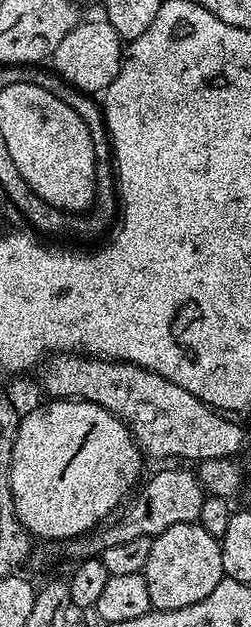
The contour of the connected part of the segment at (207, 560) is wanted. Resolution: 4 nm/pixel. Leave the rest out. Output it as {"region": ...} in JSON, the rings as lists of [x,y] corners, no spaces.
{"region":[[[200,523],[171,525],[161,535],[153,539],[151,557],[147,557],[144,572],[147,593],[151,593],[151,608],[154,611],[174,611],[195,601],[203,601],[215,585],[223,578],[223,557],[218,539],[211,537]]]}

